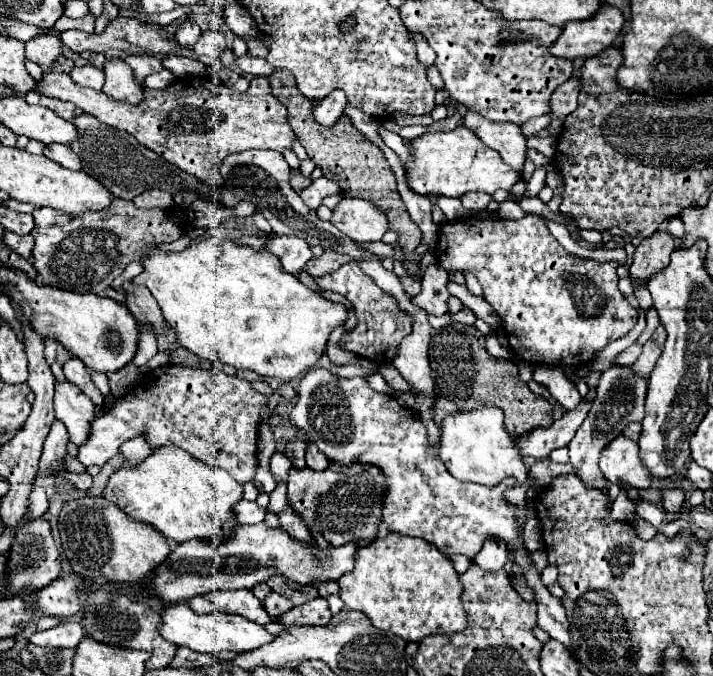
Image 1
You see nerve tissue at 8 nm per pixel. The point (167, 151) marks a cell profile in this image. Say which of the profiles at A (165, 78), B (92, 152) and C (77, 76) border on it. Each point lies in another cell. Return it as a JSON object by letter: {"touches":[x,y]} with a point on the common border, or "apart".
{"A":{"touches":[160,88]},"B":{"touches":[151,149]},"C":{"touches":[80,84]}}

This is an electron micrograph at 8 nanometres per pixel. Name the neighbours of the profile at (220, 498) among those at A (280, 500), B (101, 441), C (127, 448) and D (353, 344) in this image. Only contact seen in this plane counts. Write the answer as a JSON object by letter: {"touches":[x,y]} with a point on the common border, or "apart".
{"A":"apart","B":{"touches":[200,461]},"C":{"touches":[140,462]},"D":"apart"}

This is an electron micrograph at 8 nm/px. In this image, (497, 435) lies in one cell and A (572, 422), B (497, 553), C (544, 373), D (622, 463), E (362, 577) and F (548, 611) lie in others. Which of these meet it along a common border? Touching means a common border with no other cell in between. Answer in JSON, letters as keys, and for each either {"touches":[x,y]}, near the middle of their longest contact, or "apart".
{"A":{"touches":[518,449]},"B":"apart","C":"apart","D":"apart","E":"apart","F":{"touches":[467,481]}}

